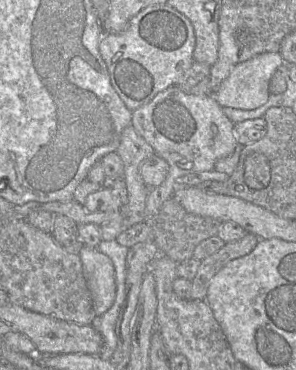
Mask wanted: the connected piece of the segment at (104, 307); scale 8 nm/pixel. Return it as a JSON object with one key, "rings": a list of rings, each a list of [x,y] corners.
{"rings":[[[83,245],[78,255],[91,293],[95,314],[99,317],[112,307],[116,298],[113,262],[98,248],[85,245]]]}

